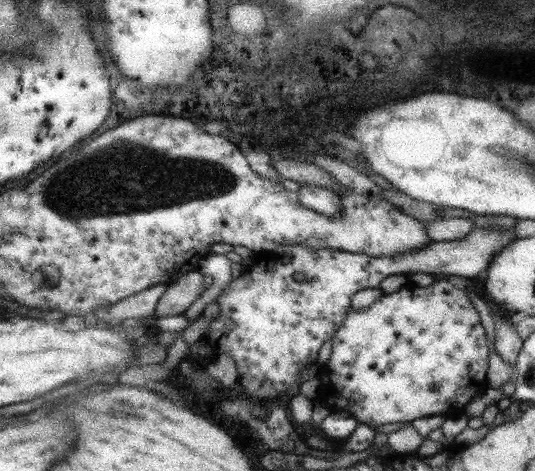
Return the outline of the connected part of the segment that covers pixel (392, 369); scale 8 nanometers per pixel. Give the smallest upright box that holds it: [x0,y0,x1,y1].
[315,276,489,425]

